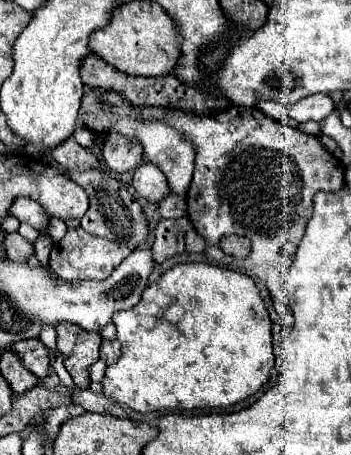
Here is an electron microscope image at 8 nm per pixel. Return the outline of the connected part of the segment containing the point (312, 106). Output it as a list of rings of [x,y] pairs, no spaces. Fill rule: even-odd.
[[[308,95],[298,103],[290,105],[290,117],[298,123],[316,121],[322,123],[334,111],[334,101],[330,95]]]

